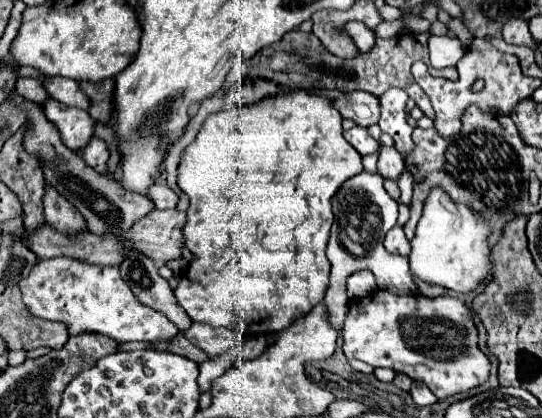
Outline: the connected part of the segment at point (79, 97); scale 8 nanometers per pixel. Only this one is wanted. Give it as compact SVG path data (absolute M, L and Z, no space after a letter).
M45 77L43 79L43 89L47 91L49 97L65 103L65 105L73 105L79 109L89 109L89 99L87 95L79 89L77 81L67 79L67 77Z

